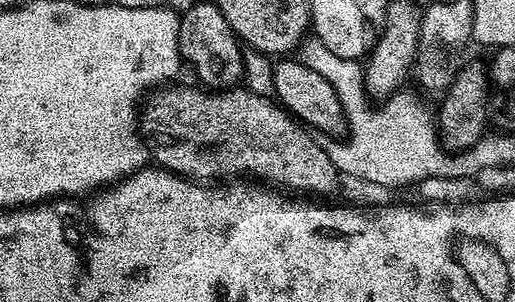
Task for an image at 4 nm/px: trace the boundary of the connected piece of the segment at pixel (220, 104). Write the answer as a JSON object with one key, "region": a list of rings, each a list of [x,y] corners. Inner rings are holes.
{"region":[[[170,85],[165,89],[155,90],[140,107],[138,129],[142,136],[143,143],[146,144],[149,158],[153,160],[157,166],[164,167],[168,171],[173,171],[174,174],[181,175],[183,179],[193,179],[195,181],[230,181],[235,177],[250,176],[255,180],[261,181],[263,184],[269,185],[271,188],[281,189],[286,193],[309,193],[314,197],[326,197],[322,195],[330,195],[337,189],[340,173],[336,169],[336,165],[330,160],[330,154],[326,151],[325,146],[323,146],[321,142],[318,144],[312,137],[314,135],[283,106],[275,102],[273,98],[265,95],[257,95],[255,91],[249,90],[242,85],[235,85],[227,90],[199,89],[197,86],[194,86],[195,88],[174,86],[178,85]]]}

